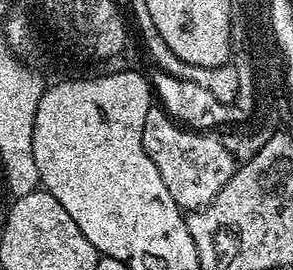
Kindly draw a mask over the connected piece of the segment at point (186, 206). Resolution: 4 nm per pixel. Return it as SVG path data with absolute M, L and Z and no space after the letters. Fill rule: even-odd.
M152 104L149 112L145 112L143 143L145 152L149 152L149 160L153 160L157 172L161 172L165 188L169 188L169 196L173 196L184 212L208 206L237 169L236 155L227 152L214 133L188 129L171 118L159 104Z

